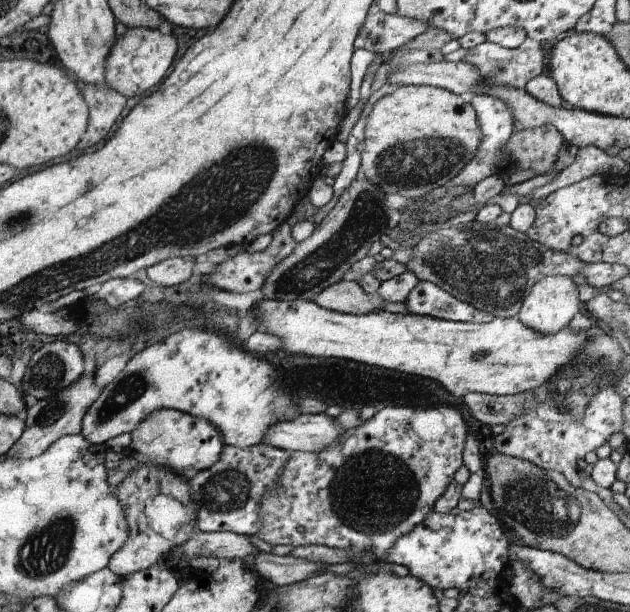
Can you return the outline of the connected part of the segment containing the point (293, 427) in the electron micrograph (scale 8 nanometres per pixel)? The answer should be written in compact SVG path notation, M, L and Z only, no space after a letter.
M302 413L292 420L277 421L267 430L261 443L289 453L326 450L332 443L339 441L345 432L333 419L324 413Z

